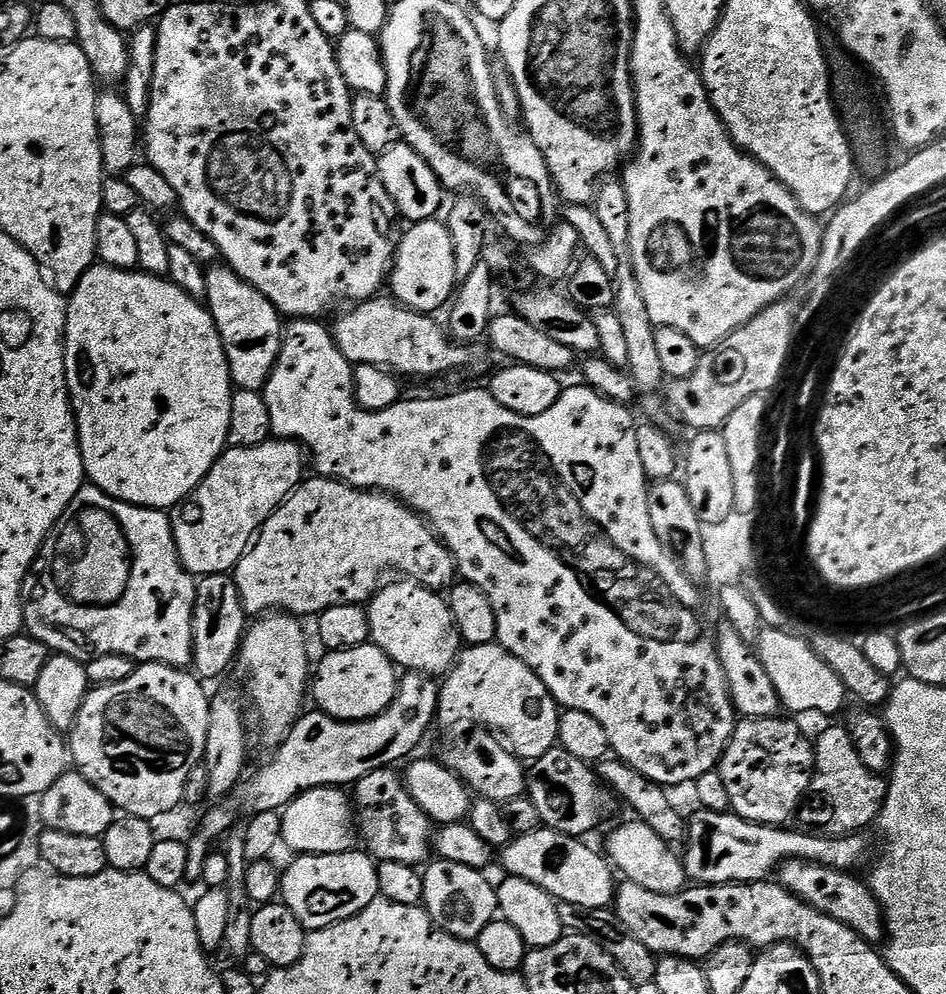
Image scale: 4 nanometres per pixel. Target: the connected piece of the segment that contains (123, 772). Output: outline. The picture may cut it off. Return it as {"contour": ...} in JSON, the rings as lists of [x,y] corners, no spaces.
{"contour":[[[140,664],[133,667],[130,678],[113,684],[101,684],[93,687],[88,696],[82,702],[82,710],[78,714],[76,724],[70,730],[70,760],[74,763],[75,771],[80,772],[86,782],[90,782],[112,804],[113,809],[121,813],[137,816],[143,820],[155,821],[156,816],[164,816],[172,812],[176,807],[181,807],[184,798],[184,787],[186,778],[190,778],[190,770],[194,770],[196,764],[204,759],[206,750],[206,730],[210,722],[210,696],[204,693],[205,685],[191,671],[182,668],[171,668],[169,664]]]}

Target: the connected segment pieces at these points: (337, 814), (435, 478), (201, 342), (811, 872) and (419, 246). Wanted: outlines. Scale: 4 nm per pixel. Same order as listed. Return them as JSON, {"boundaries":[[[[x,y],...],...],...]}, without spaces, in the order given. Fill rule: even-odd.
{"boundaries":[[[[316,787],[309,789],[295,797],[293,802],[289,803],[283,809],[281,815],[281,839],[284,846],[294,850],[293,853],[299,855],[320,855],[336,854],[353,851],[358,844],[358,829],[355,824],[355,813],[350,805],[350,800],[345,796],[346,793],[339,787]]],[[[293,319],[287,325],[284,341],[280,344],[278,362],[262,390],[262,395],[266,402],[266,410],[270,410],[270,426],[272,427],[273,437],[281,440],[295,440],[297,444],[303,446],[310,457],[311,467],[312,464],[316,467],[315,475],[317,477],[338,480],[341,484],[348,484],[351,488],[375,490],[394,496],[396,499],[401,500],[407,508],[411,508],[413,512],[423,516],[432,531],[439,536],[440,541],[450,550],[450,554],[456,563],[459,579],[465,584],[473,584],[478,590],[482,590],[482,594],[486,594],[486,598],[490,598],[490,606],[494,606],[496,621],[498,622],[498,630],[496,631],[498,643],[506,650],[510,650],[510,654],[514,654],[514,658],[522,658],[522,662],[526,662],[526,666],[530,666],[530,670],[534,670],[534,674],[538,674],[538,678],[542,678],[546,690],[550,690],[550,694],[555,698],[561,709],[573,708],[574,710],[582,710],[586,714],[590,714],[590,718],[595,718],[602,725],[602,730],[606,730],[608,746],[614,753],[615,759],[625,760],[634,770],[638,770],[638,774],[650,778],[655,784],[663,784],[665,786],[671,786],[671,784],[691,785],[698,778],[702,778],[702,774],[713,771],[719,765],[722,754],[734,734],[738,723],[738,713],[736,707],[732,704],[732,695],[728,689],[726,674],[722,670],[722,662],[716,653],[717,641],[713,637],[711,640],[704,633],[704,616],[700,613],[704,608],[704,600],[700,597],[699,590],[696,589],[699,587],[684,573],[684,569],[673,559],[668,549],[662,546],[662,542],[658,542],[658,534],[654,534],[654,526],[650,523],[650,510],[648,509],[650,481],[647,474],[642,470],[642,457],[638,455],[638,434],[636,433],[638,424],[637,421],[632,421],[631,414],[626,410],[628,408],[623,403],[609,400],[600,392],[596,392],[592,387],[565,387],[561,391],[558,402],[554,402],[554,406],[550,406],[550,410],[546,410],[546,414],[523,416],[522,414],[514,414],[514,410],[506,410],[506,406],[498,406],[498,402],[494,402],[492,393],[488,391],[487,387],[480,386],[480,388],[468,388],[465,392],[456,390],[451,394],[436,394],[433,395],[433,400],[407,400],[407,398],[404,398],[399,403],[392,404],[388,409],[368,412],[366,409],[360,408],[356,400],[355,382],[353,380],[354,365],[345,358],[342,350],[338,350],[336,340],[332,337],[331,331],[327,327],[323,328],[322,325],[323,323],[320,320],[297,319]]],[[[93,266],[80,279],[78,286],[66,300],[68,317],[64,327],[64,365],[66,366],[66,382],[68,396],[72,399],[72,407],[76,414],[76,433],[80,443],[80,453],[84,463],[85,477],[91,487],[101,488],[108,496],[133,504],[139,508],[175,509],[206,478],[208,471],[214,466],[217,458],[228,448],[230,434],[230,402],[234,385],[230,366],[226,362],[226,350],[222,346],[222,338],[218,334],[218,326],[201,301],[194,299],[186,290],[162,276],[149,276],[139,270],[123,268],[106,268]]],[[[786,860],[778,869],[778,883],[788,892],[794,893],[804,904],[842,922],[842,926],[850,926],[850,930],[854,930],[854,934],[862,937],[867,944],[876,946],[879,940],[881,943],[885,939],[884,911],[872,889],[851,871],[827,868],[812,860]]],[[[440,218],[422,220],[409,228],[412,229],[401,235],[400,244],[396,247],[396,259],[392,261],[390,273],[390,292],[405,308],[436,314],[440,307],[443,309],[453,299],[458,288],[454,242],[450,242],[447,223]]]]}

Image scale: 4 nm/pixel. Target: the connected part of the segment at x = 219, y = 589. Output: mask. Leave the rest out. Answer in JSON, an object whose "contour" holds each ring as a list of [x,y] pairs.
{"contour":[[[228,574],[199,577],[196,605],[192,619],[192,664],[201,681],[216,680],[228,667],[233,667],[246,631],[246,613],[235,579]]]}

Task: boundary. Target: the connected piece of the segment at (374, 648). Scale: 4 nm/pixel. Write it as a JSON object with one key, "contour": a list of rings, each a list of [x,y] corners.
{"contour":[[[371,642],[367,644],[363,644],[362,646],[354,646],[353,648],[340,648],[336,652],[328,652],[324,654],[324,657],[320,660],[320,665],[315,665],[314,668],[314,679],[310,684],[310,696],[311,699],[316,699],[315,707],[319,709],[319,711],[324,712],[328,716],[334,717],[334,719],[338,720],[346,720],[346,721],[358,721],[358,720],[368,720],[372,719],[375,716],[382,714],[383,711],[386,711],[387,707],[390,706],[392,699],[395,698],[396,690],[398,683],[398,668],[397,665],[393,664],[392,660],[389,658],[384,651],[377,646],[377,644],[373,644]]]}

